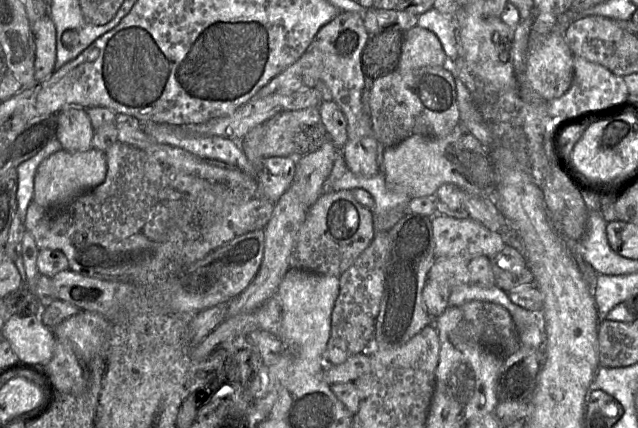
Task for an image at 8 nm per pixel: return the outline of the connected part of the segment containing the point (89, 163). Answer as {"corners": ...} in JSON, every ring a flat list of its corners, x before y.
{"corners":[[63,148,47,157,38,166,34,180,33,201,45,208,57,208,79,194,100,185,106,177,105,153,92,148,83,152,70,152]]}

